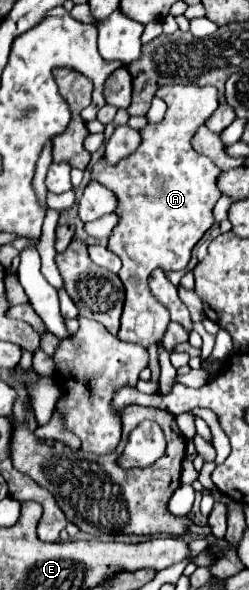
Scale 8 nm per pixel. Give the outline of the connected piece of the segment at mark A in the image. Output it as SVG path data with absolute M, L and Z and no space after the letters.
M162 86L156 92L168 104L166 118L160 124L150 124L142 134L142 144L116 166L98 160L92 168L92 178L112 188L118 196L120 222L112 230L108 250L120 256L120 280L126 288L126 302L120 318L118 338L144 348L156 344L168 328L168 310L152 298L148 276L154 268L179 271L188 266L192 248L214 224L212 208L220 198L216 178L220 168L210 158L192 148L192 138L204 120L216 110L216 88L212 86Z

